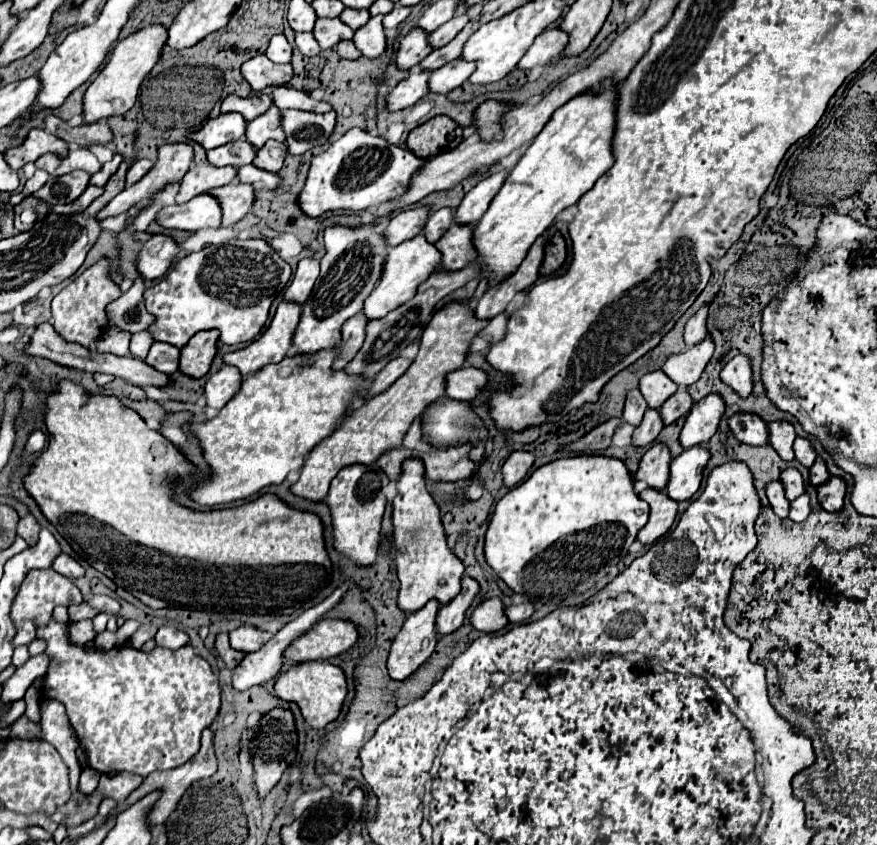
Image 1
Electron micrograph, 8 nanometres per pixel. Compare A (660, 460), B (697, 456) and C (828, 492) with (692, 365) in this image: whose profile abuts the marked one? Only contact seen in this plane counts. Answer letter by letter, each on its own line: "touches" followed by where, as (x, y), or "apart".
A: apart
B: apart
C: apart

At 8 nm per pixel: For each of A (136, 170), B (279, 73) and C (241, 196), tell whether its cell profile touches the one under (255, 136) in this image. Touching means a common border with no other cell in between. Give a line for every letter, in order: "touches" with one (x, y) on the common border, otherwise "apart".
A: apart
B: apart
C: apart

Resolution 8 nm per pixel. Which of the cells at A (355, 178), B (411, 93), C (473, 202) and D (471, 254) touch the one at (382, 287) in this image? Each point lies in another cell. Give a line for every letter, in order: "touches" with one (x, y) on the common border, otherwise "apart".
A: apart
B: apart
C: apart
D: touches (440, 253)

